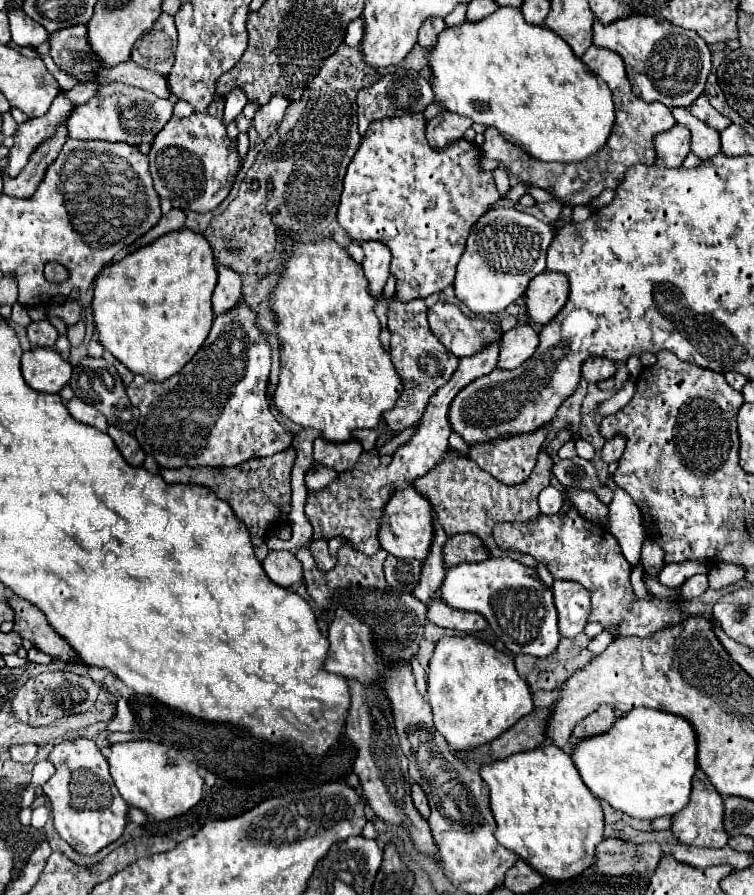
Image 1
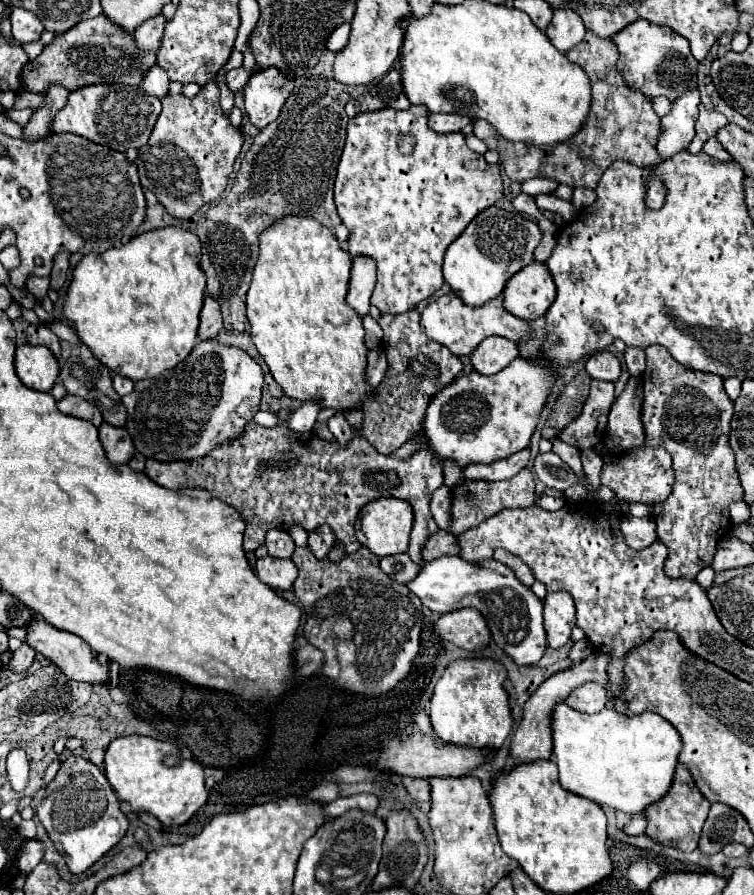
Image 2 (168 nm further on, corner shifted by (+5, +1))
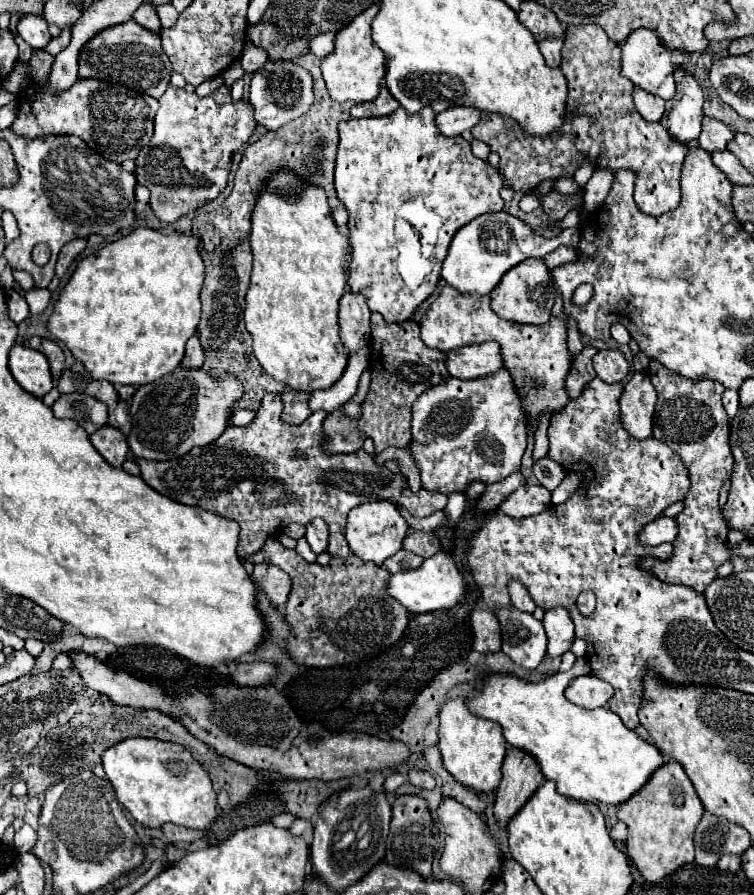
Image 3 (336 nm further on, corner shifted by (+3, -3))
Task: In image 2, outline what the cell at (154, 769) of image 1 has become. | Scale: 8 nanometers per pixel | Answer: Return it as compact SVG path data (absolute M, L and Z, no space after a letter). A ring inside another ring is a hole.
M123 736L113 740L105 754L105 776L119 800L129 802L133 812L149 812L165 826L185 824L207 802L209 794L203 768L195 760L181 758L175 746L149 736Z

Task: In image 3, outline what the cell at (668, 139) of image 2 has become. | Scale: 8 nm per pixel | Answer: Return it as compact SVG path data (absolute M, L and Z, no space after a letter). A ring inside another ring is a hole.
M675 70L675 96L665 104L665 114L661 124L681 142L697 140L701 134L701 120L703 120L703 90L699 82L685 70Z

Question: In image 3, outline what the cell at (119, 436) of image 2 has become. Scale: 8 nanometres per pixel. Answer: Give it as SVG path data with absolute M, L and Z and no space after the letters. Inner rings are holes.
M103 426L95 434L89 436L93 448L111 464L111 466L121 466L127 456L129 456L129 446L125 436L113 428L113 426Z

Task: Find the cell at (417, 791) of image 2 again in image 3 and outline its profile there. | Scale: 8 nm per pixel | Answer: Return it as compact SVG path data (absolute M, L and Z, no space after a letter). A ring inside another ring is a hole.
M411 768L409 770L409 782L417 788L427 788L427 790L433 790L435 788L435 778L425 772L425 770L417 770L417 768Z

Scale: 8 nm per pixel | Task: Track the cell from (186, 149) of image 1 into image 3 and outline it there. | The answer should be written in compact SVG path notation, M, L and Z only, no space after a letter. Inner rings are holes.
M169 86L159 98L155 134L135 160L135 176L151 192L149 206L153 214L161 222L171 224L205 202L215 200L227 186L233 154L249 140L255 126L251 102L247 98L235 102L227 86L203 98L195 92Z

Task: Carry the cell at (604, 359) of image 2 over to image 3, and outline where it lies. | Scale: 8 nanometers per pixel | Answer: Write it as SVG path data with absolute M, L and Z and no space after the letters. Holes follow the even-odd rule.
M601 350L595 356L595 372L603 382L621 382L627 374L629 374L629 362L625 360L625 356L619 350Z

